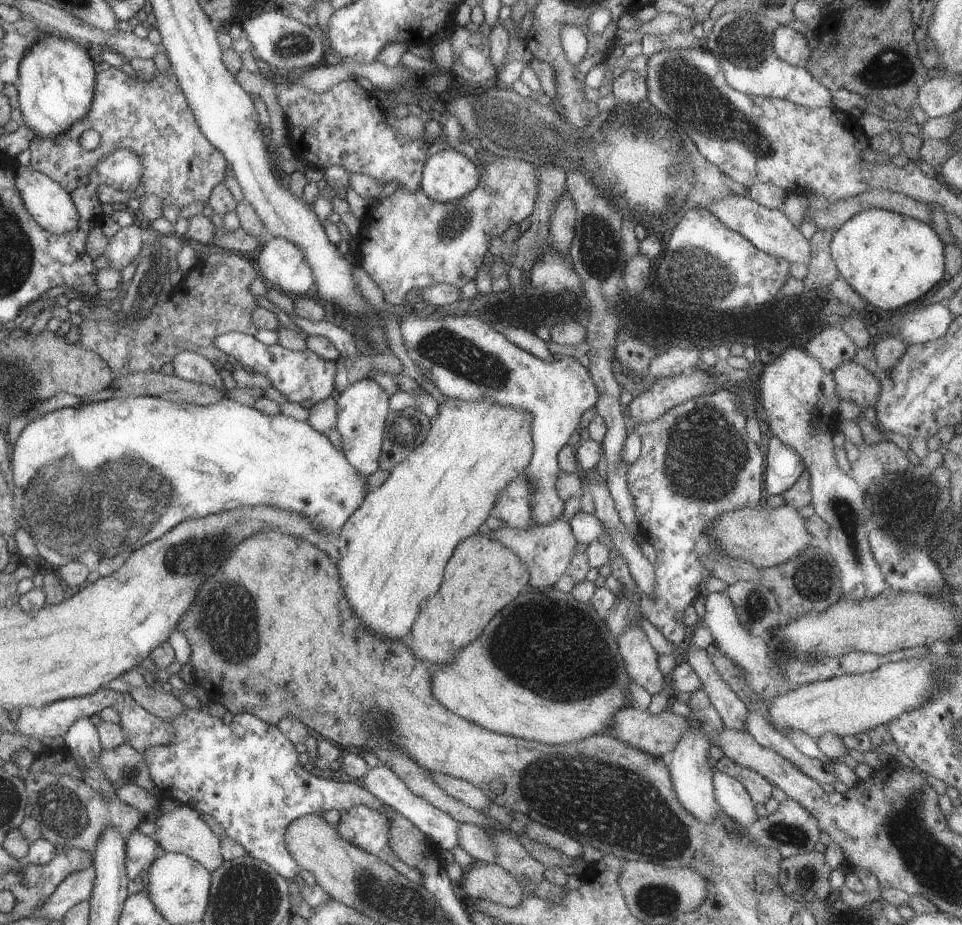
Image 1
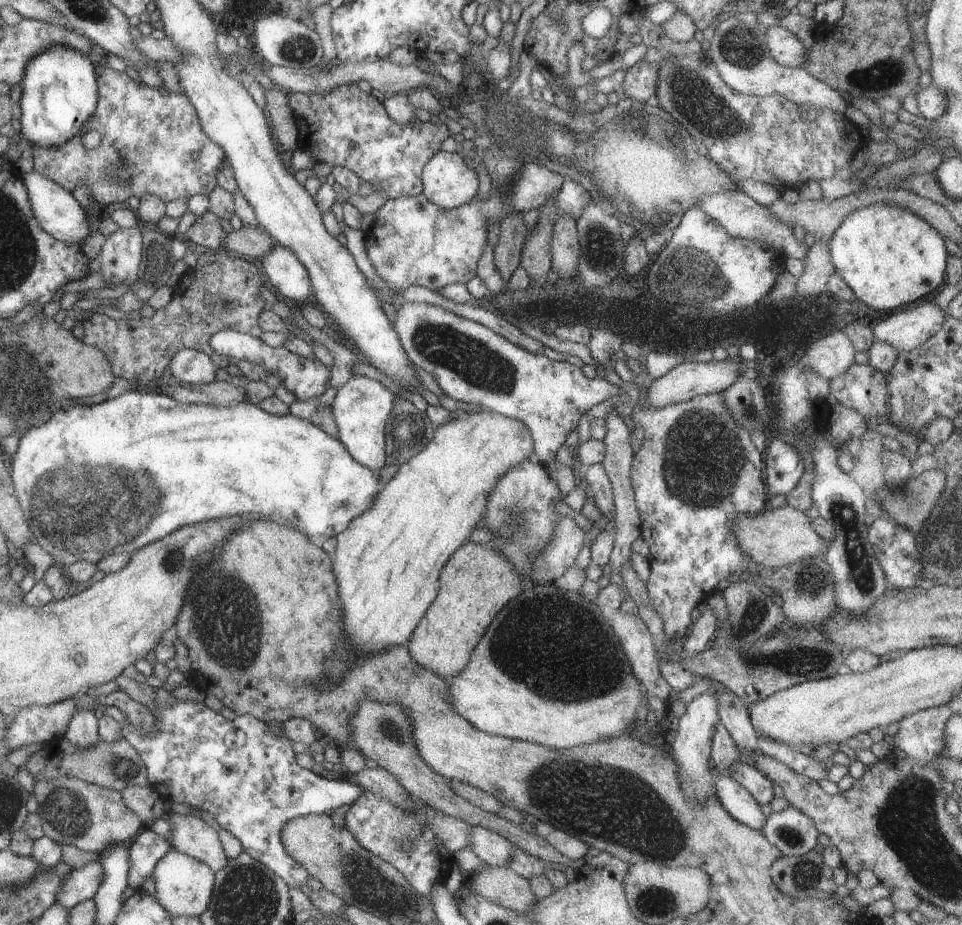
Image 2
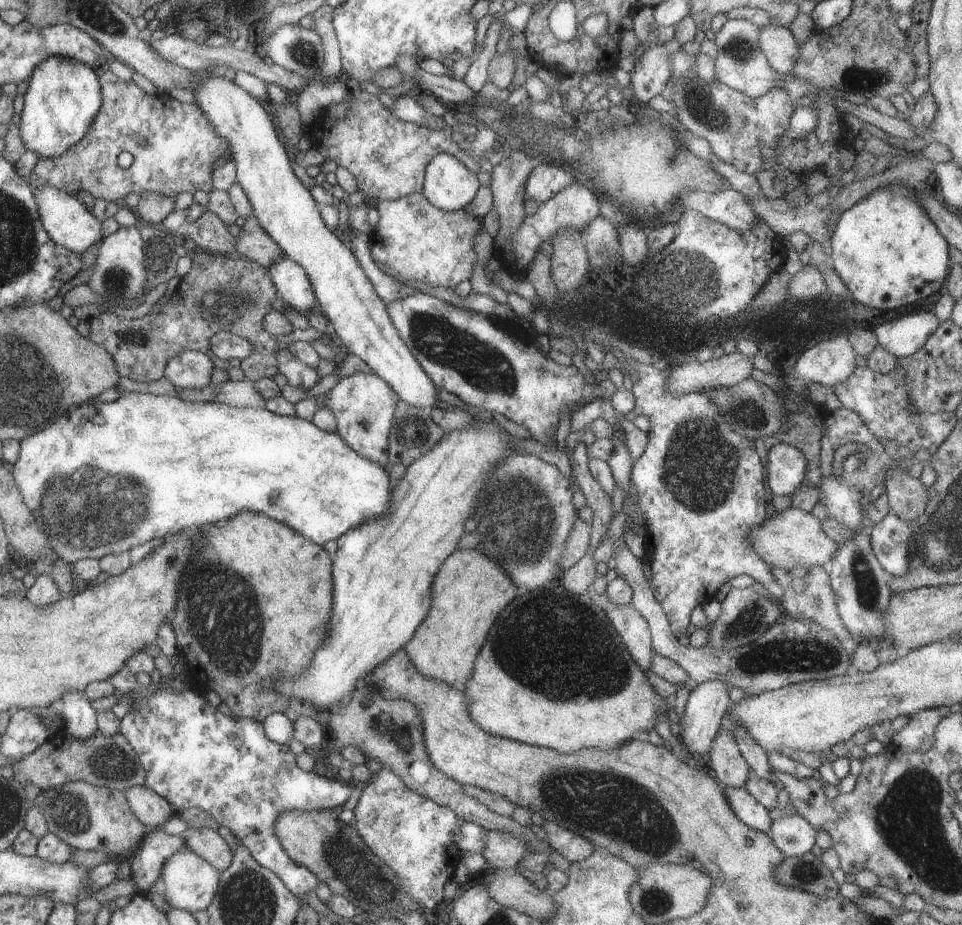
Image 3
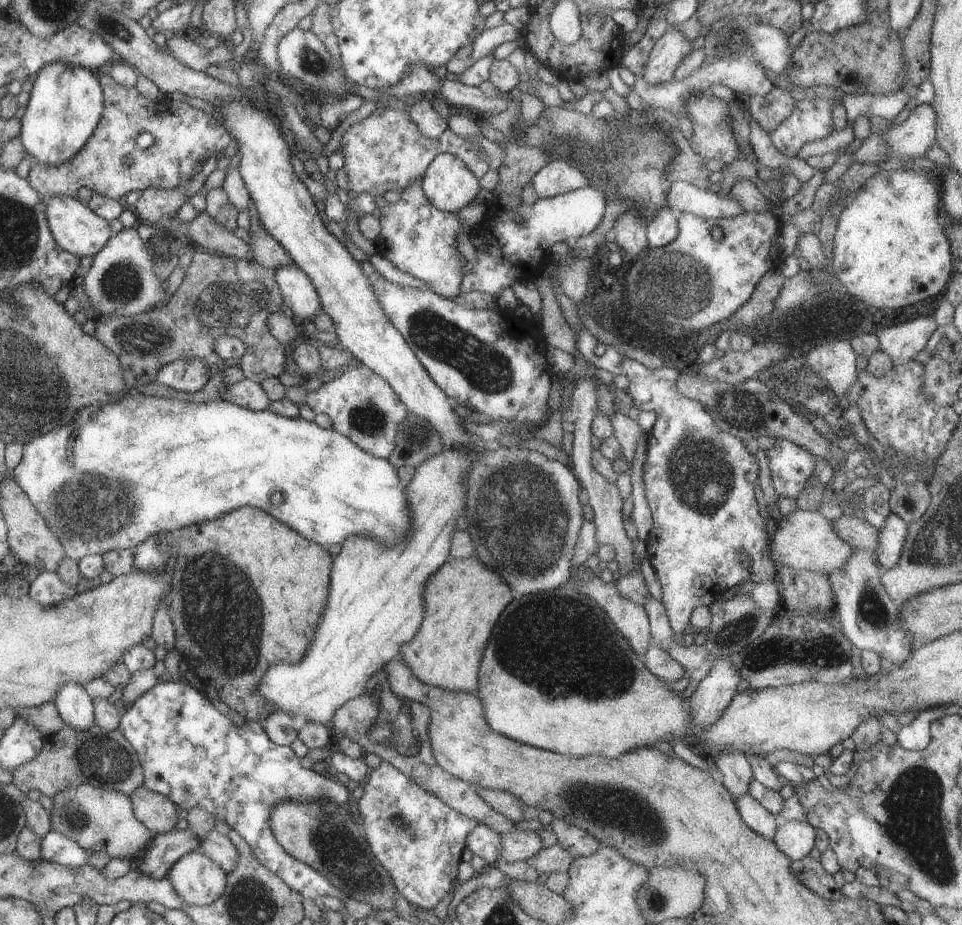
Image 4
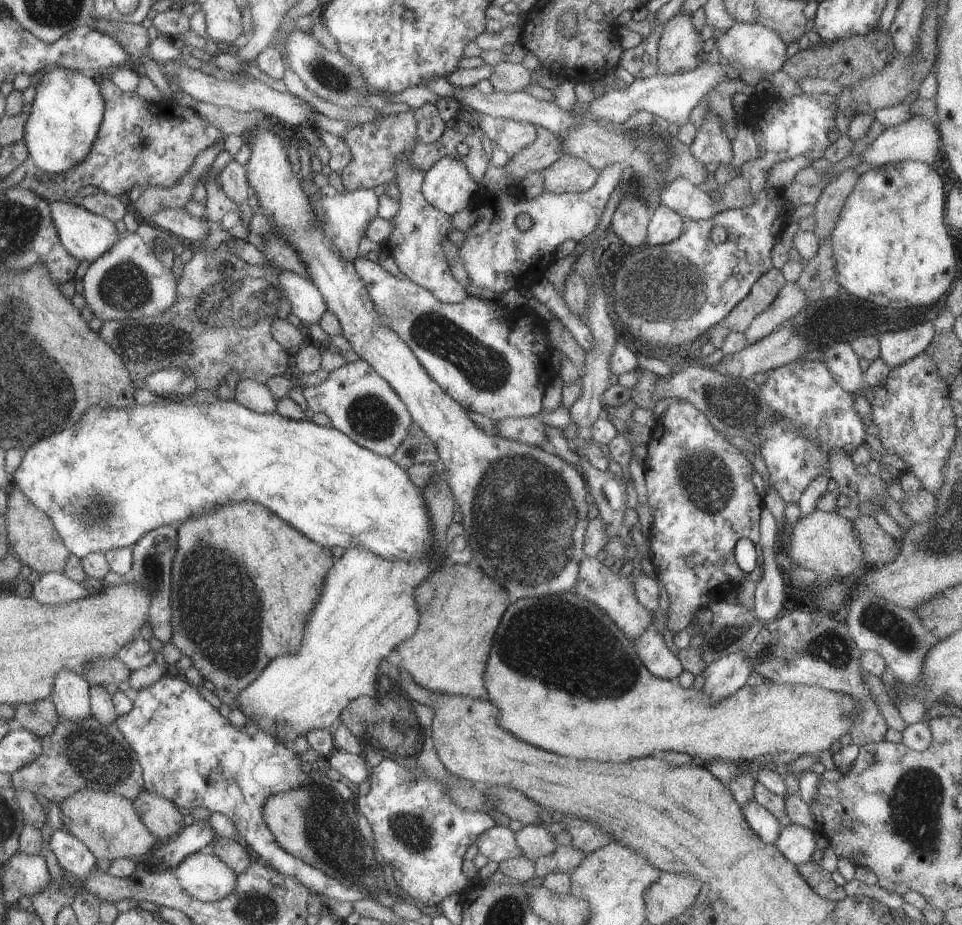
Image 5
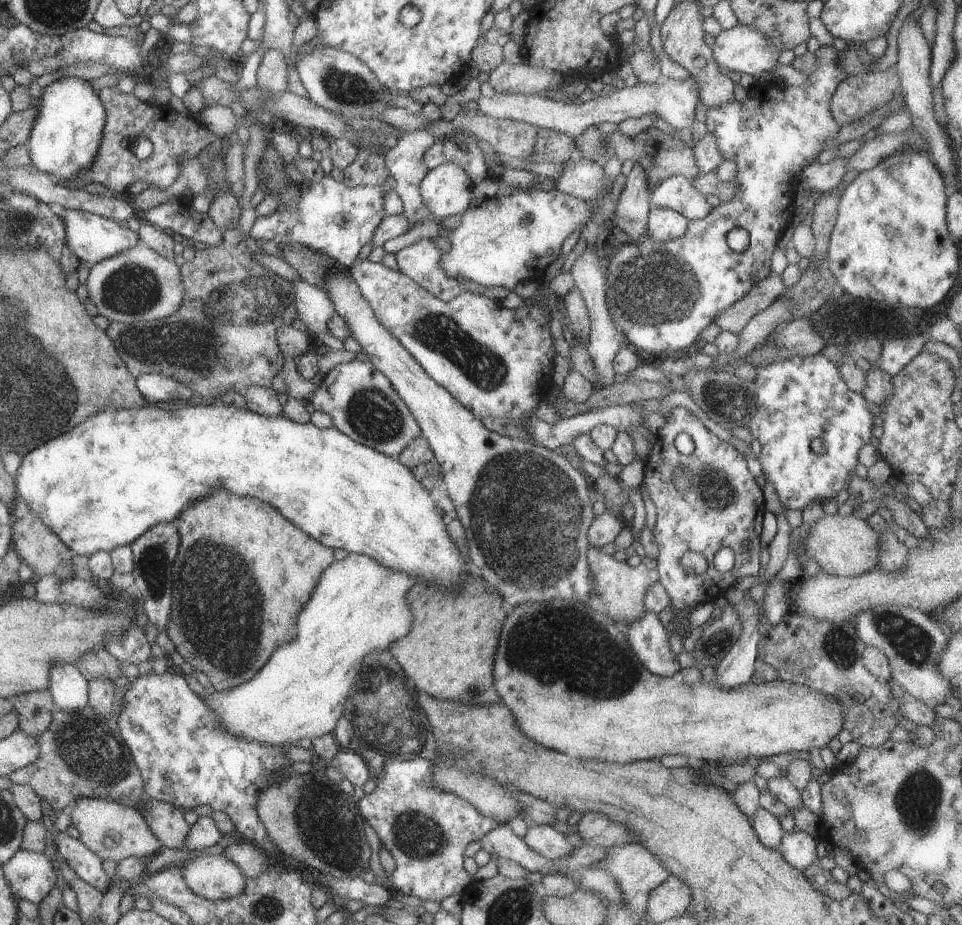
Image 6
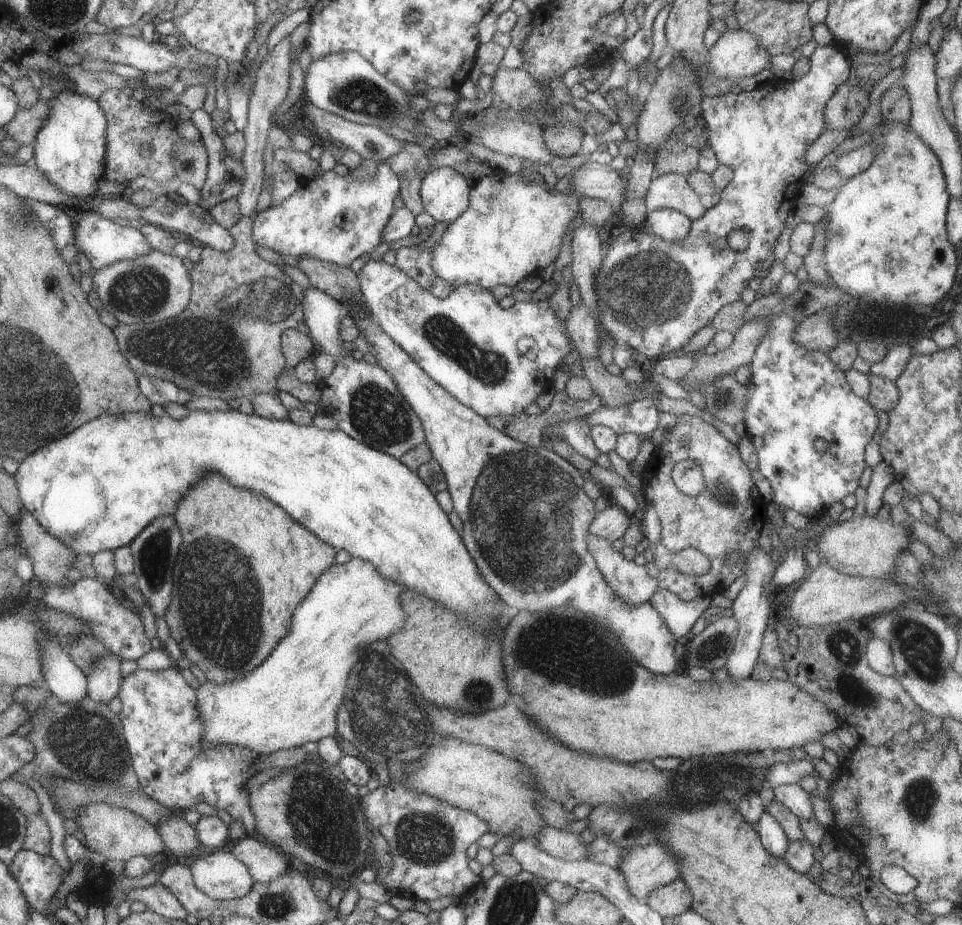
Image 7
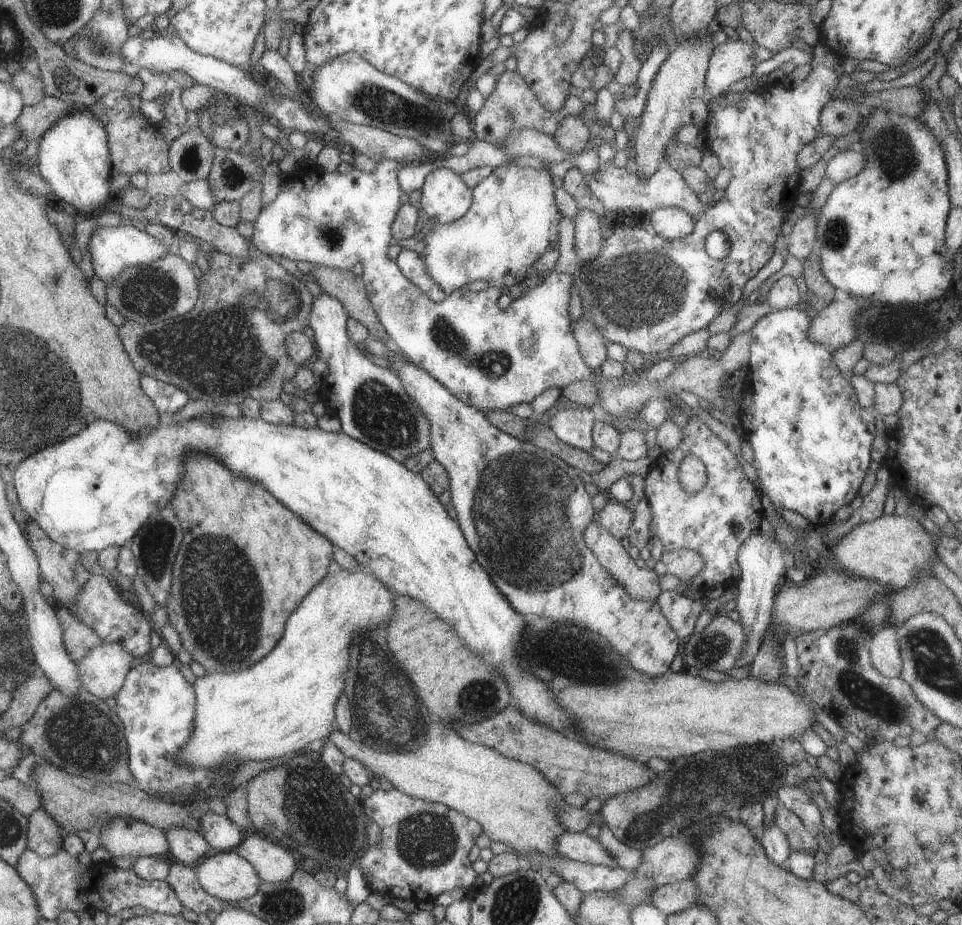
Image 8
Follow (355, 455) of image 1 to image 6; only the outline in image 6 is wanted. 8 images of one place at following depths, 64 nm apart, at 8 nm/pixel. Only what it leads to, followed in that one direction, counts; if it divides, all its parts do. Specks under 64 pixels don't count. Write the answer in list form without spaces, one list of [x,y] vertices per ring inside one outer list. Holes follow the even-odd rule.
[[[371,363],[336,364],[322,380],[308,402],[314,410],[329,414],[333,426],[357,444],[395,458],[413,438],[421,435],[419,426],[401,397]]]

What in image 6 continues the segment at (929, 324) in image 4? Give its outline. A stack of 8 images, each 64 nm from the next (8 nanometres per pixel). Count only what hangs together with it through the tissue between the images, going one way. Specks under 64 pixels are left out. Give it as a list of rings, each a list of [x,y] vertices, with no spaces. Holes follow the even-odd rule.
[[[929,332],[913,334],[913,336],[901,336],[901,338],[891,338],[891,340],[881,341],[881,354],[879,360],[871,366],[885,370],[889,376],[897,374],[905,364],[907,364],[916,354],[923,350],[923,344],[930,340]]]

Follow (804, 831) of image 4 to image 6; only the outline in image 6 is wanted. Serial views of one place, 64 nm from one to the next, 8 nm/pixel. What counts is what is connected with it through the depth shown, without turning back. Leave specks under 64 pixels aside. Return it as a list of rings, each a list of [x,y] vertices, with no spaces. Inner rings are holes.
[[[793,830],[793,832],[784,832],[776,850],[780,852],[783,860],[795,867],[795,870],[802,871],[817,861],[816,843],[816,839],[807,833]]]

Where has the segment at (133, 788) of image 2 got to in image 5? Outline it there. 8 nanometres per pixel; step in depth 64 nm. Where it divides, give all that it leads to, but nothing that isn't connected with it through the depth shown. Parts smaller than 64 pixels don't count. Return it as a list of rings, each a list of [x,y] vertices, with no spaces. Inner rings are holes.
[[[143,789],[131,800],[137,818],[143,826],[160,842],[169,836],[177,836],[184,827],[183,811],[170,800]]]

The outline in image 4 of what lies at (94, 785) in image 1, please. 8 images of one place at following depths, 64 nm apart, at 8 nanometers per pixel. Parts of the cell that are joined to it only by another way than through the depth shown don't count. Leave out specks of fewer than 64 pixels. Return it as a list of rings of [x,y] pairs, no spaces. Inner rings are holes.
[[[63,682],[57,688],[53,704],[64,724],[73,730],[89,730],[95,724],[93,702],[84,686]]]

